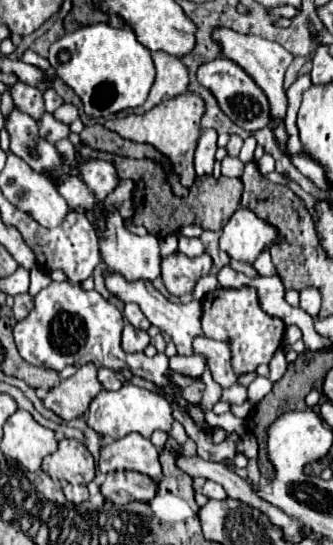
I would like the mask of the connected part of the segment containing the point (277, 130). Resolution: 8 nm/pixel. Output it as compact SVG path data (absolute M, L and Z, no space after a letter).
M214 27L212 39L220 45L222 55L232 59L234 63L238 63L252 77L252 81L264 91L264 95L270 101L270 119L272 119L270 125L274 127L274 139L276 139L278 147L282 149L282 153L290 155L288 153L288 133L286 133L286 125L284 125L286 109L288 109L288 97L286 97L286 89L284 89L284 73L286 73L288 65L294 61L294 55L288 53L282 45L278 45L274 41L268 41L268 39L262 39L256 35L244 35L234 29L228 29L228 27Z

